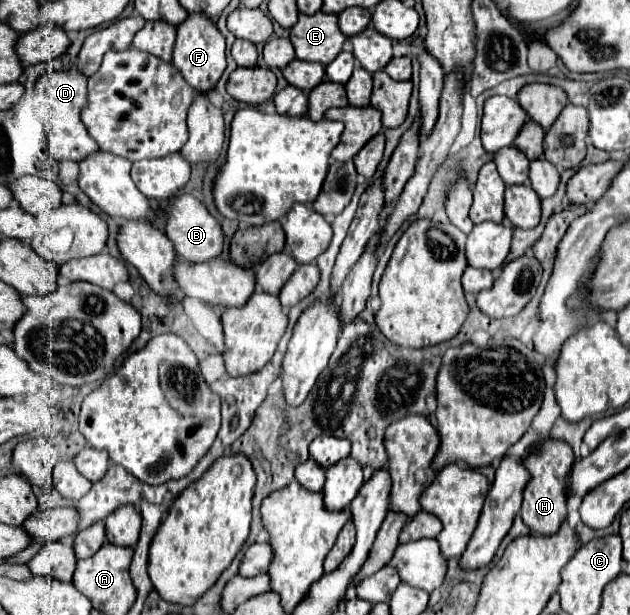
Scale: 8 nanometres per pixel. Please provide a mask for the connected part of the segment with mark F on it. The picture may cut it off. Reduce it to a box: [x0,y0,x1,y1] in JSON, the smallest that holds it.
[172,17,226,93]

